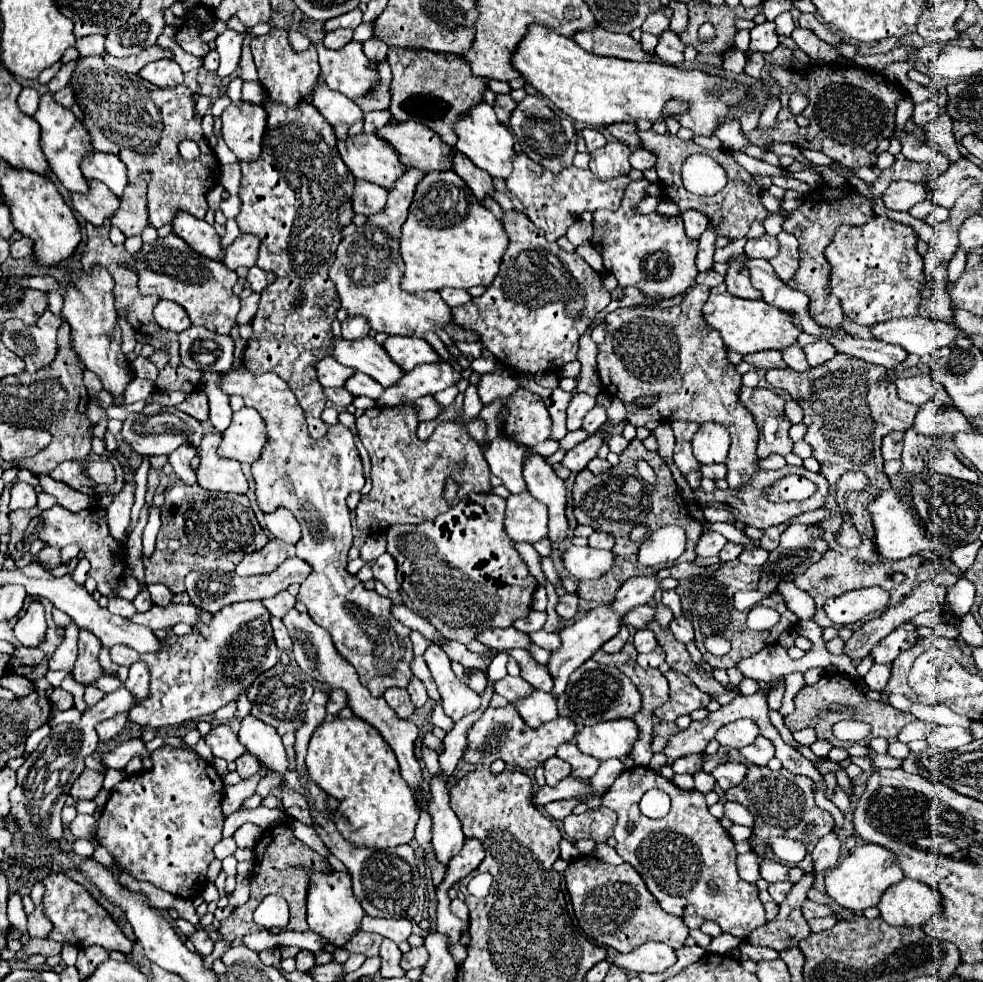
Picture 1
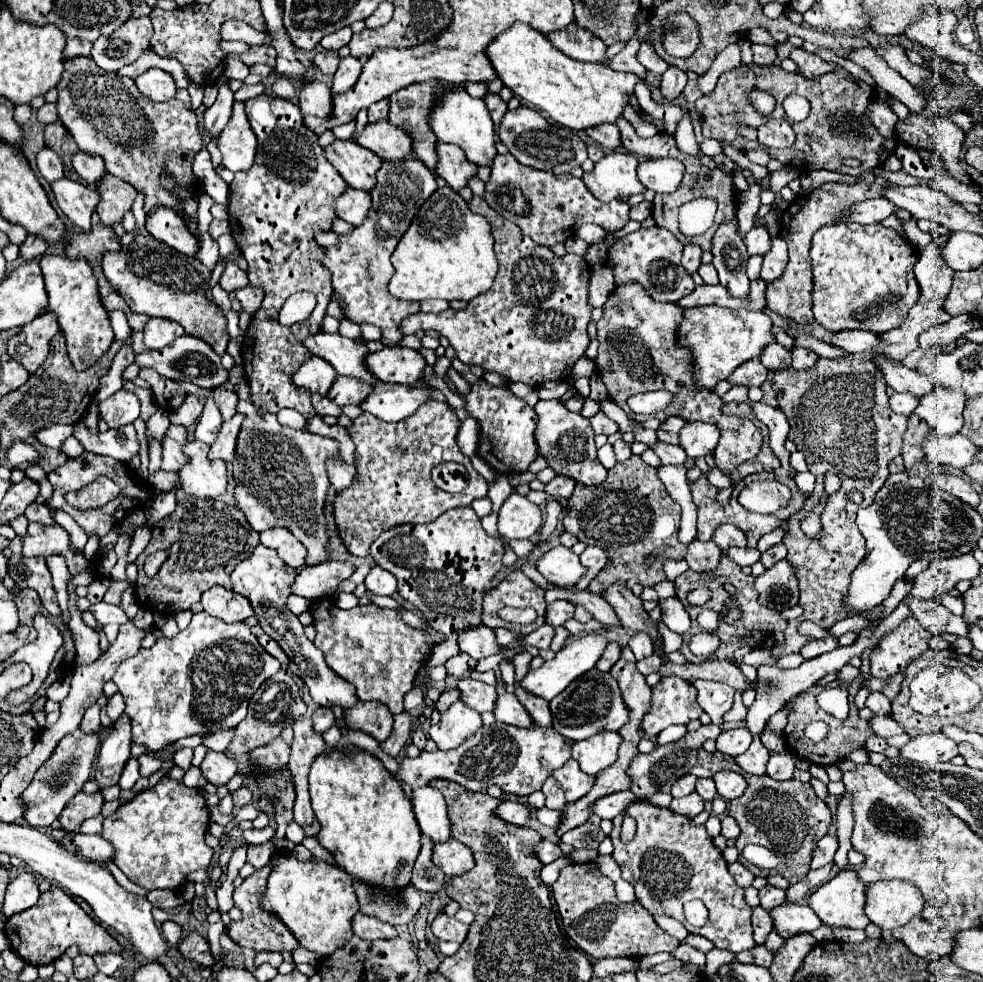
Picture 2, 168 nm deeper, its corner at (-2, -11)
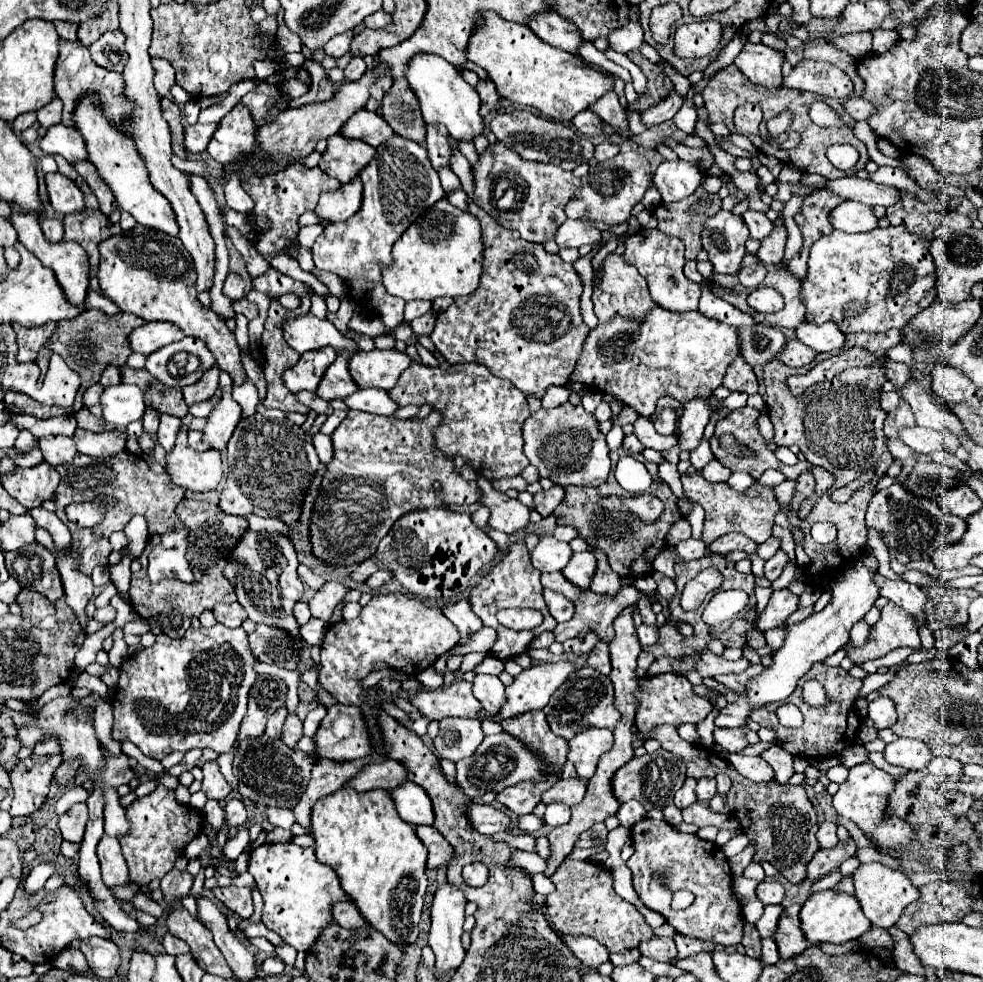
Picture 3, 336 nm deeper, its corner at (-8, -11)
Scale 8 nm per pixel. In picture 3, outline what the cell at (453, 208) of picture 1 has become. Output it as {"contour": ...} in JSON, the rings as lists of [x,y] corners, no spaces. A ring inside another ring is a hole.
{"contour":[[[447,199],[431,205],[413,225],[393,243],[393,263],[381,269],[383,285],[389,295],[405,301],[469,295],[479,287],[481,273],[481,229],[479,221],[453,207]]]}

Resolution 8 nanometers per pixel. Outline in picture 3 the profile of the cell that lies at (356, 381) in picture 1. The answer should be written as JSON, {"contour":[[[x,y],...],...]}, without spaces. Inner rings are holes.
{"contour":[[[337,357],[327,371],[323,373],[323,379],[319,383],[319,389],[315,391],[321,399],[331,401],[335,397],[345,399],[347,395],[355,393],[359,387],[351,381],[351,375],[347,373],[347,361],[343,357]]]}

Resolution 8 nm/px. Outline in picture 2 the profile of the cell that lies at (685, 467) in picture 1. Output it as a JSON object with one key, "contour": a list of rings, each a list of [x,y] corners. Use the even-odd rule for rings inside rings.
{"contour":[[[659,443],[655,449],[653,449],[661,463],[669,463],[669,465],[683,465],[685,459],[687,459],[687,453],[683,447],[679,445],[665,445],[665,443]]]}

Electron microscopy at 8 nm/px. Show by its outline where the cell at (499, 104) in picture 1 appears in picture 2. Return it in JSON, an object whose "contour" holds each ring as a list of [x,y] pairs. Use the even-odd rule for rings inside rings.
{"contour":[[[489,93],[489,95],[485,97],[485,105],[487,105],[487,109],[489,109],[489,115],[491,115],[493,123],[499,125],[501,119],[505,117],[505,113],[507,113],[507,103],[505,103],[499,95]]]}

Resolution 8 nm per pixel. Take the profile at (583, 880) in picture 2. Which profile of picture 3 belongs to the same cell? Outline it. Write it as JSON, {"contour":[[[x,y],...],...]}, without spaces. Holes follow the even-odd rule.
{"contour":[[[567,859],[555,871],[551,881],[557,889],[547,897],[547,921],[551,921],[555,929],[593,937],[609,951],[635,949],[641,941],[653,937],[653,929],[645,923],[643,915],[615,893],[611,873],[605,867],[589,861]]]}

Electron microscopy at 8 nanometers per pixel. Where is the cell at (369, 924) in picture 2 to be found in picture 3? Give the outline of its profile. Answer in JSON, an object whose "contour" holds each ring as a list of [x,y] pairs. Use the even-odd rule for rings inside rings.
{"contour":[[[339,901],[339,903],[333,903],[331,907],[331,915],[333,915],[333,921],[341,927],[347,927],[347,929],[357,929],[357,927],[367,927],[365,921],[359,917],[355,905],[351,903],[345,903],[345,901]]]}

